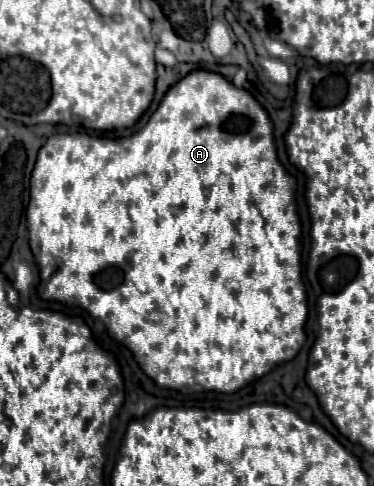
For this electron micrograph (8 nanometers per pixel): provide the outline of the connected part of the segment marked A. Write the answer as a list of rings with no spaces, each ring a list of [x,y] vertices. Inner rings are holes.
[[[196,69],[172,85],[146,127],[126,139],[92,137],[88,133],[62,133],[48,137],[32,171],[32,203],[28,203],[26,211],[28,229],[32,229],[30,249],[40,267],[38,293],[42,299],[82,307],[90,315],[98,317],[108,327],[110,335],[134,353],[138,365],[160,387],[176,389],[182,393],[194,389],[234,393],[268,373],[274,365],[294,359],[306,341],[304,323],[308,317],[308,305],[304,301],[306,291],[300,279],[300,233],[292,233],[292,219],[294,225],[298,221],[294,187],[294,177],[286,173],[278,161],[274,125],[266,109],[252,97],[252,93],[238,89],[220,73]]]

